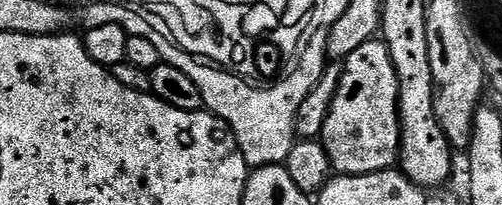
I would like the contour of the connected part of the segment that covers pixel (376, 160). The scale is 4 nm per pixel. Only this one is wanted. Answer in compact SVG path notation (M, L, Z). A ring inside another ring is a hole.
M382 39L361 43L361 47L342 62L342 67L343 74L337 93L333 95L321 138L332 170L339 175L365 175L392 168L399 159L399 84L387 45Z

